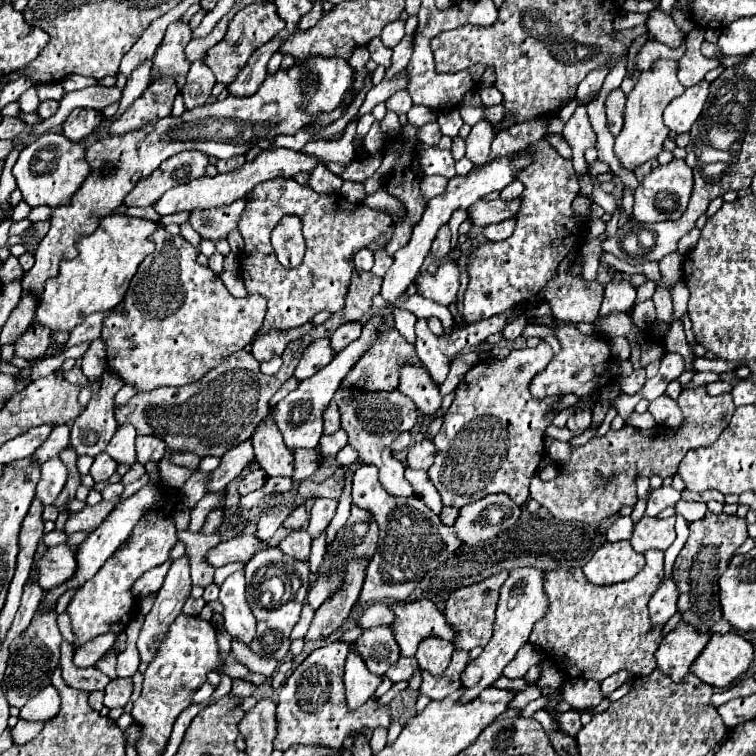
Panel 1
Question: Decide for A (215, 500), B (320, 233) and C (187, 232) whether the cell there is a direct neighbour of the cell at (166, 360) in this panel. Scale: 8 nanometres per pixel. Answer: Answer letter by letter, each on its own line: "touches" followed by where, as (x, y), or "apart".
A: apart
B: touches (266, 308)
C: touches (188, 241)

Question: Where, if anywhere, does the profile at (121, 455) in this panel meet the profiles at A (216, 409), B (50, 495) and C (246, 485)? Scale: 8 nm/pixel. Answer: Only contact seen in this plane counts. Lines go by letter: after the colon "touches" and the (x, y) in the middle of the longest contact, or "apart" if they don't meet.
A: touches (130, 424)
B: apart
C: apart

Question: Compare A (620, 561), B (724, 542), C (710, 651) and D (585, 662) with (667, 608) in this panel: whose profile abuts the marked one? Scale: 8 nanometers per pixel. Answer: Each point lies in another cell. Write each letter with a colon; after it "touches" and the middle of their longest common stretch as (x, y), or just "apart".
A: apart
B: touches (677, 591)
C: apart
D: touches (648, 603)

